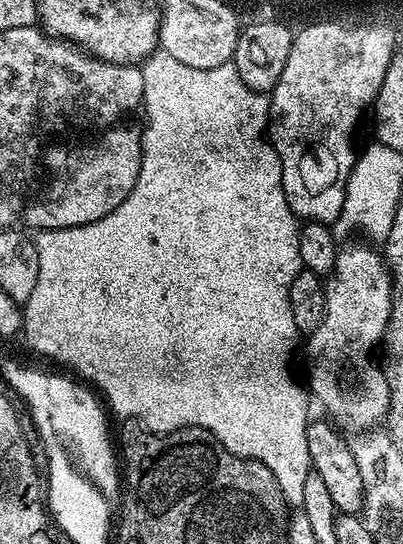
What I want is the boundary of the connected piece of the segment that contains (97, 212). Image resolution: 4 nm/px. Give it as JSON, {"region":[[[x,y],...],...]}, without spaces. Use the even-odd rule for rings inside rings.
{"region":[[[113,126],[97,138],[93,144],[85,146],[68,160],[65,168],[56,172],[56,177],[48,184],[48,189],[29,203],[22,213],[23,223],[35,230],[49,228],[73,228],[98,218],[106,218],[110,210],[122,206],[138,182],[138,170],[142,166],[142,136],[139,131],[125,126]]]}

